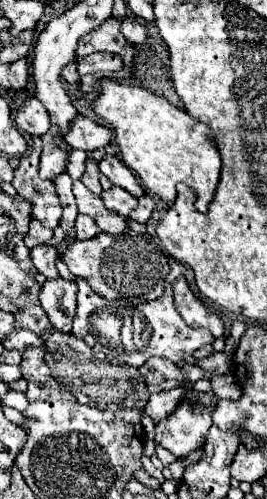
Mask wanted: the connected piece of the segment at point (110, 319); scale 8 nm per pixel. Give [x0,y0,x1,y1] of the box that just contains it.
[73,262,213,366]

